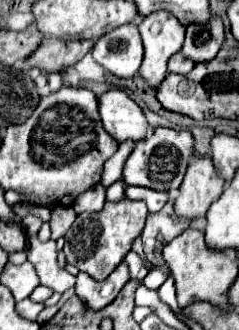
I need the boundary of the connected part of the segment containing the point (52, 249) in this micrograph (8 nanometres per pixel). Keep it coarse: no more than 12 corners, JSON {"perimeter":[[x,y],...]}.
{"perimeter":[[28,237],[40,283],[60,294],[76,277],[58,267],[56,243]]}

